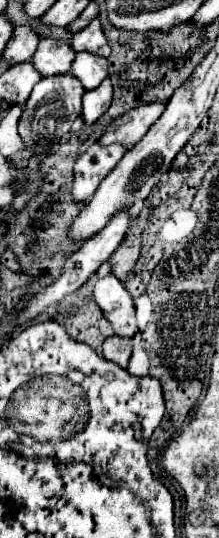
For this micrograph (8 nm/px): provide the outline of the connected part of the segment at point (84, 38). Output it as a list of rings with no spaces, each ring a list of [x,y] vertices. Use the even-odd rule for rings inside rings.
[[[96,17],[86,29],[82,29],[80,33],[76,33],[70,41],[70,47],[80,53],[80,51],[88,51],[90,55],[96,55],[96,57],[108,57],[110,55],[110,45],[104,37],[104,31],[100,27],[100,19]]]

